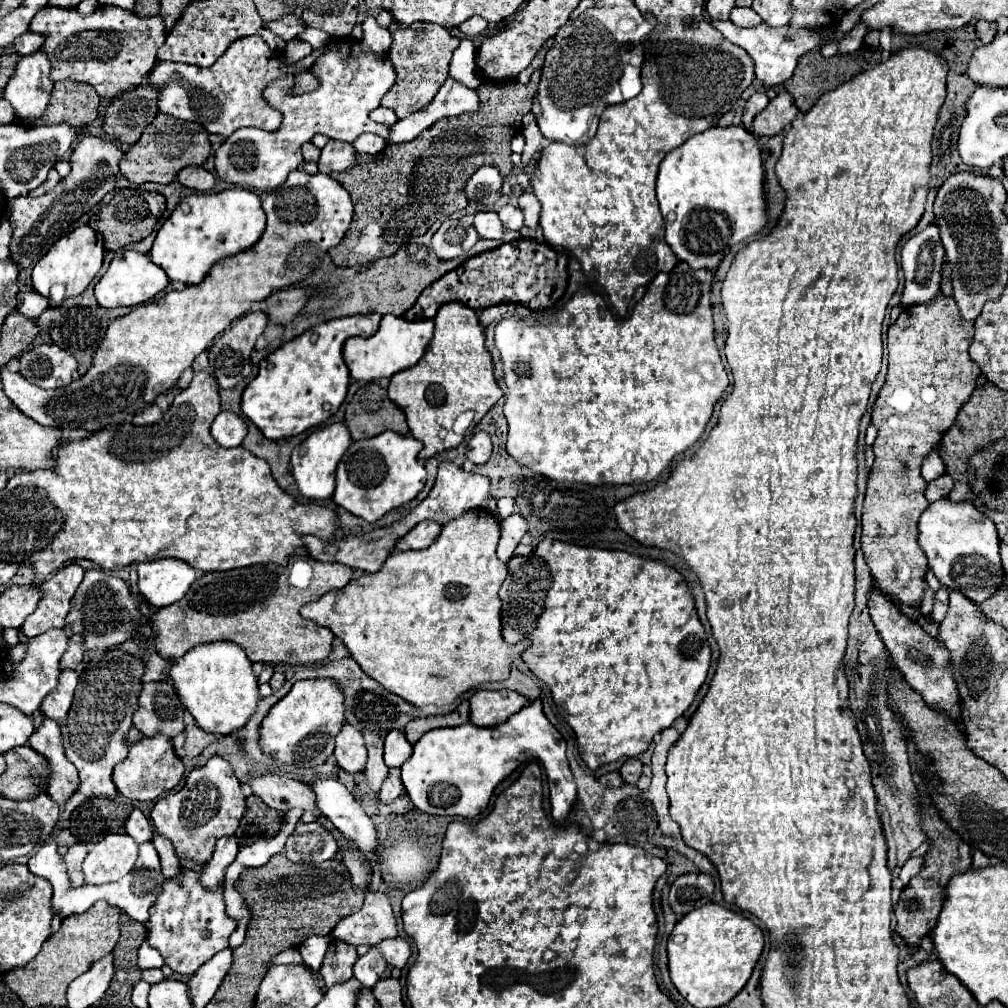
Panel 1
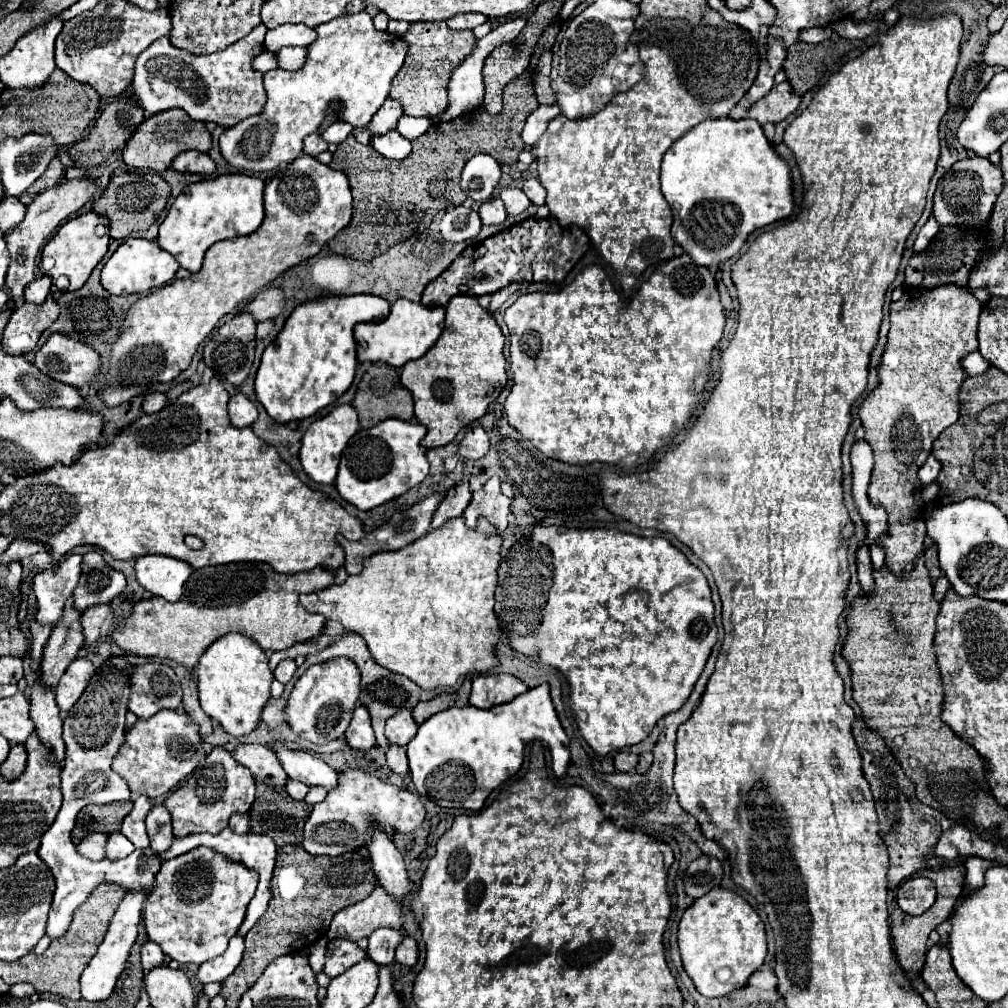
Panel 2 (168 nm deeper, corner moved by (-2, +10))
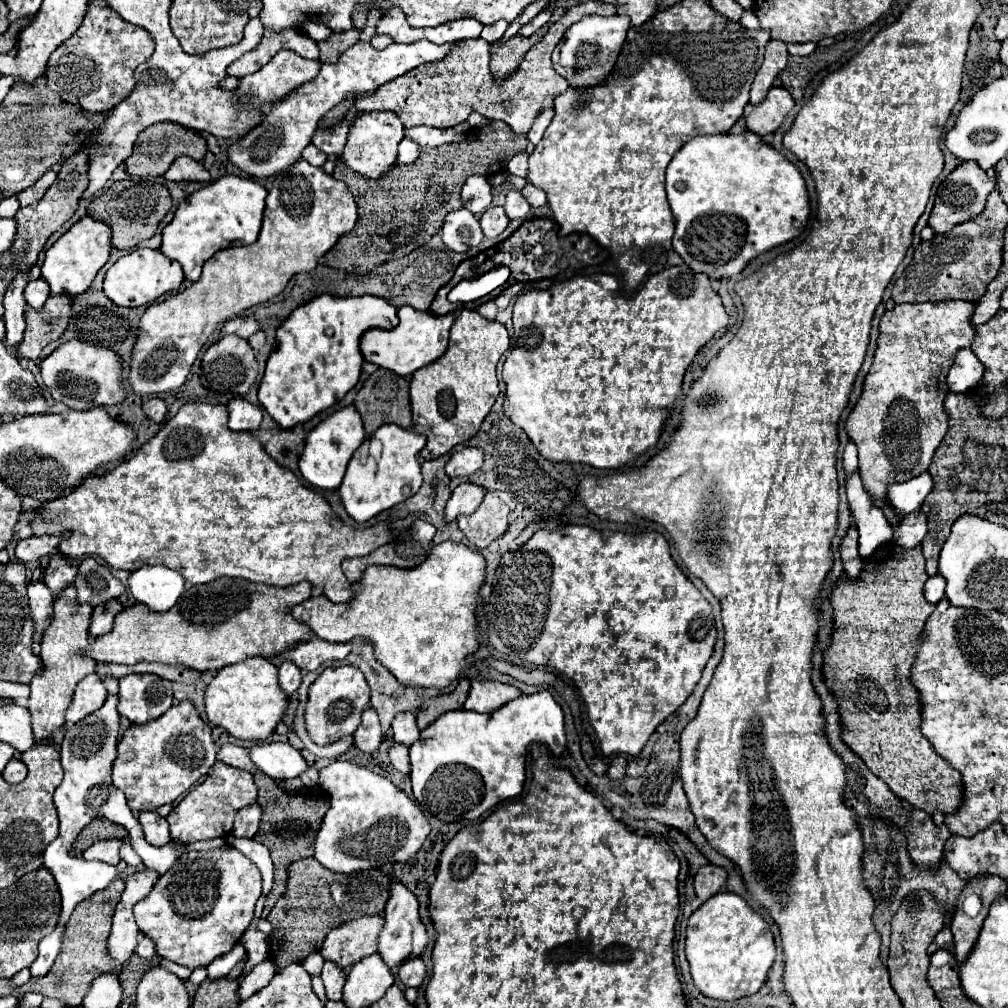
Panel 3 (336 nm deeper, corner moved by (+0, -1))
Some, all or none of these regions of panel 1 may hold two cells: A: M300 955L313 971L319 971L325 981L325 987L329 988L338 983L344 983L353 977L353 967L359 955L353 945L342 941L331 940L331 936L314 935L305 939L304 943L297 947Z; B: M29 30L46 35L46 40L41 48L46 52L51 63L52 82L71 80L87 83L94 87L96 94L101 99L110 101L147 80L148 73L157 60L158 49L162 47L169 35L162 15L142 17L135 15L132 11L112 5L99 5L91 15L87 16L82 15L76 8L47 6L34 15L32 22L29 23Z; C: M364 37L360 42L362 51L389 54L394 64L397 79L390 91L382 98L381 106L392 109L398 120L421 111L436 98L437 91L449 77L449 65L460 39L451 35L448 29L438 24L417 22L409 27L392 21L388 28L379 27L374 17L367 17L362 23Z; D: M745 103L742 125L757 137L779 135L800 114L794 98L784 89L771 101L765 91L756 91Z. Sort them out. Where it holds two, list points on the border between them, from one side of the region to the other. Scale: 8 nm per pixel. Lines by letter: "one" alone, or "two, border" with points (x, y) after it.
A: two, border (331, 940), (328, 943), (319, 970)
B: one
C: two, border (386, 29), (390, 32), (391, 37), (388, 52)
D: two, border (769, 101), (752, 119), (751, 129)

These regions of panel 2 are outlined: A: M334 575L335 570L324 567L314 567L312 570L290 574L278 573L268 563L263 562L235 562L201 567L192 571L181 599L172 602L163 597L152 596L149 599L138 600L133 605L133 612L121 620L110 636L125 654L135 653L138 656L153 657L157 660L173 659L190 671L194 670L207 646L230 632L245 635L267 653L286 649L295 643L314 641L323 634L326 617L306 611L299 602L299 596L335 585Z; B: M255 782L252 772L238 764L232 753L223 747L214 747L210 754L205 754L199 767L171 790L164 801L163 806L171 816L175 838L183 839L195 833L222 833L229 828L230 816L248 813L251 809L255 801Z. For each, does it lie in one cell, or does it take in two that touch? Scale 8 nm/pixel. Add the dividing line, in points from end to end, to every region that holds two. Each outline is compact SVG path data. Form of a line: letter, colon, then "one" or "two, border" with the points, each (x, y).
A: one
B: one

